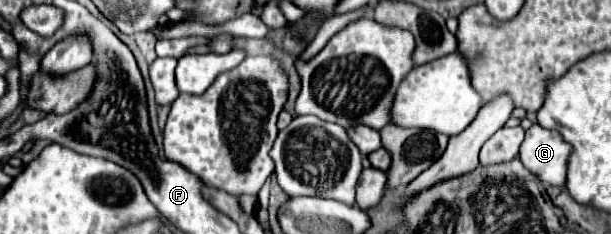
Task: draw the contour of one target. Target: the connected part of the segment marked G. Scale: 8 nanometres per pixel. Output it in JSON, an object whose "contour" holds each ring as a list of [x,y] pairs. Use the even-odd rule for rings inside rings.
{"contour":[[[533,123],[525,131],[519,159],[541,181],[547,181],[551,185],[565,185],[569,153],[571,147],[563,141],[559,131],[543,129]]]}

